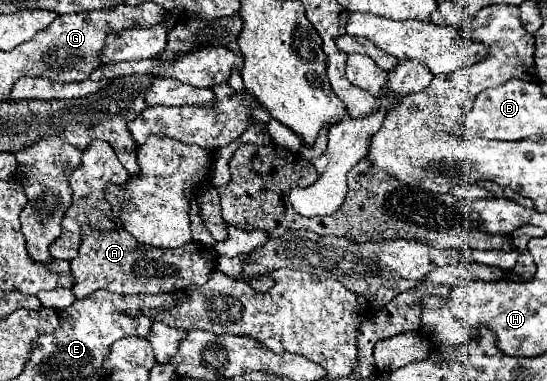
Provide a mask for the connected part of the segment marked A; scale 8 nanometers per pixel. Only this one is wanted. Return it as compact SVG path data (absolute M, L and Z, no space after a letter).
M90 225L82 227L82 245L78 255L70 261L76 285L72 289L74 297L88 297L96 289L106 289L122 295L136 293L170 293L178 289L188 289L194 285L204 285L210 273L216 269L218 253L214 247L202 247L198 243L186 243L178 249L136 249L136 239L120 231L94 233Z

